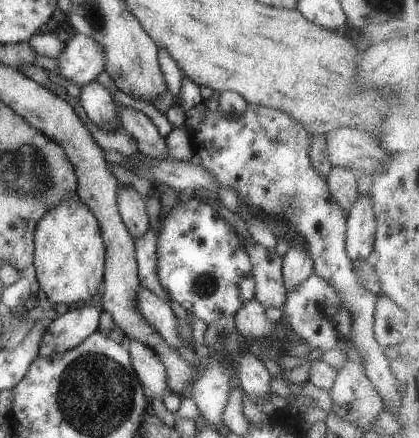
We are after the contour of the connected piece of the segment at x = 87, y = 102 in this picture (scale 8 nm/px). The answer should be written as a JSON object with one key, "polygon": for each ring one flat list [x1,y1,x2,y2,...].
{"polygon":[[97,80,89,81,81,87,79,103,87,117,104,132,111,134,117,132,120,122,118,104,113,101,111,92]]}

